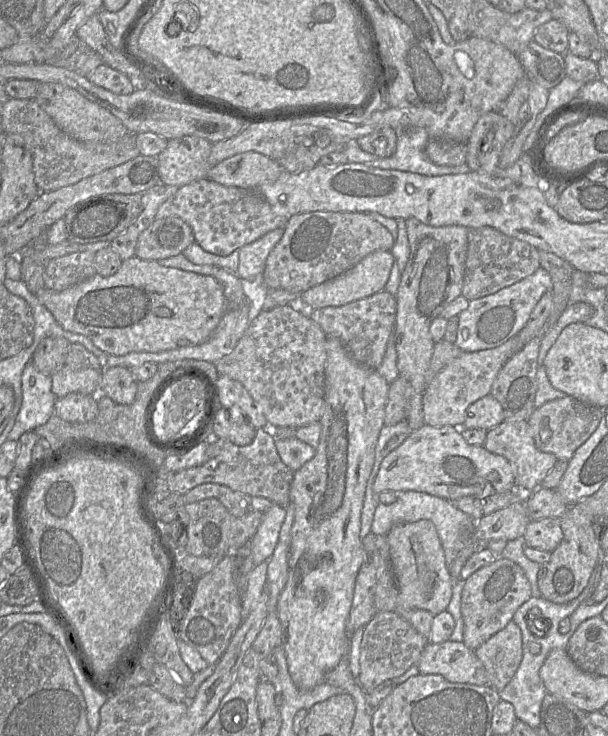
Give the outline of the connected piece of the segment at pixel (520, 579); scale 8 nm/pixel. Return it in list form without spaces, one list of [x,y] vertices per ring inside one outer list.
[[[499,557],[494,563],[477,570],[464,582],[461,597],[465,646],[475,651],[513,621],[515,612],[531,597],[529,580],[524,570],[515,562]]]

